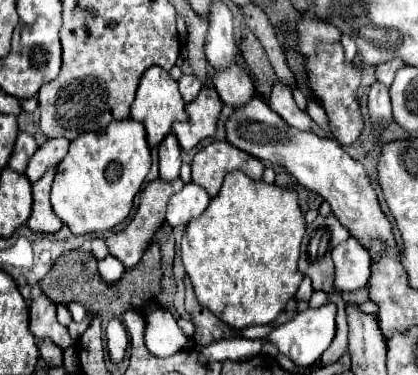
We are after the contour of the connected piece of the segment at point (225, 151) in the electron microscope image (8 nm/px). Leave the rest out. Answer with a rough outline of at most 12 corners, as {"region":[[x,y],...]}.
{"region":[[226,141],[194,155],[192,181],[210,197],[234,169],[262,179],[264,165]]}

